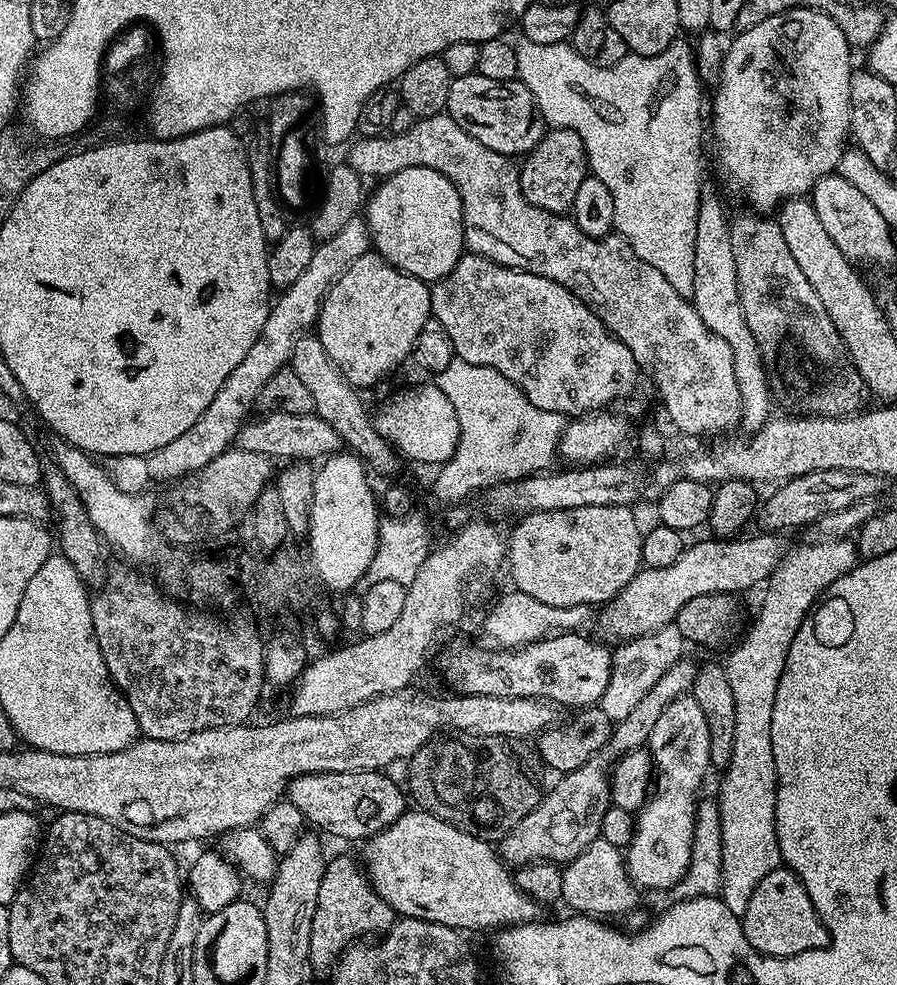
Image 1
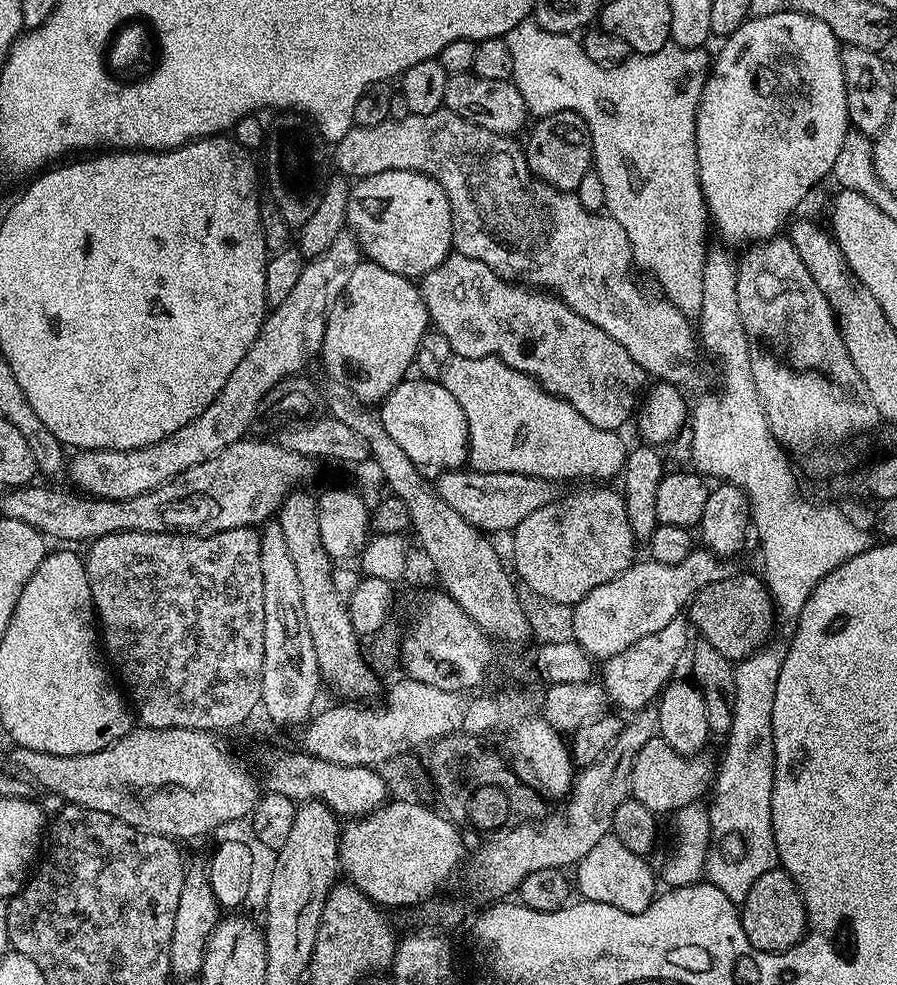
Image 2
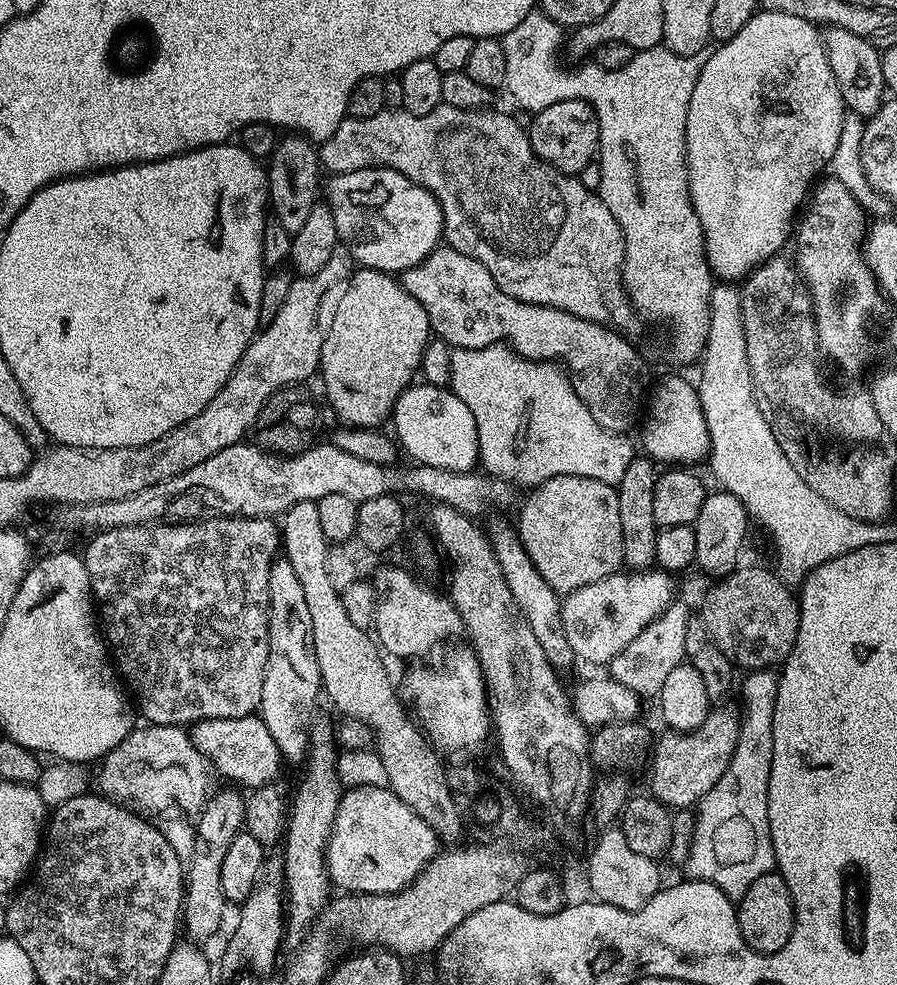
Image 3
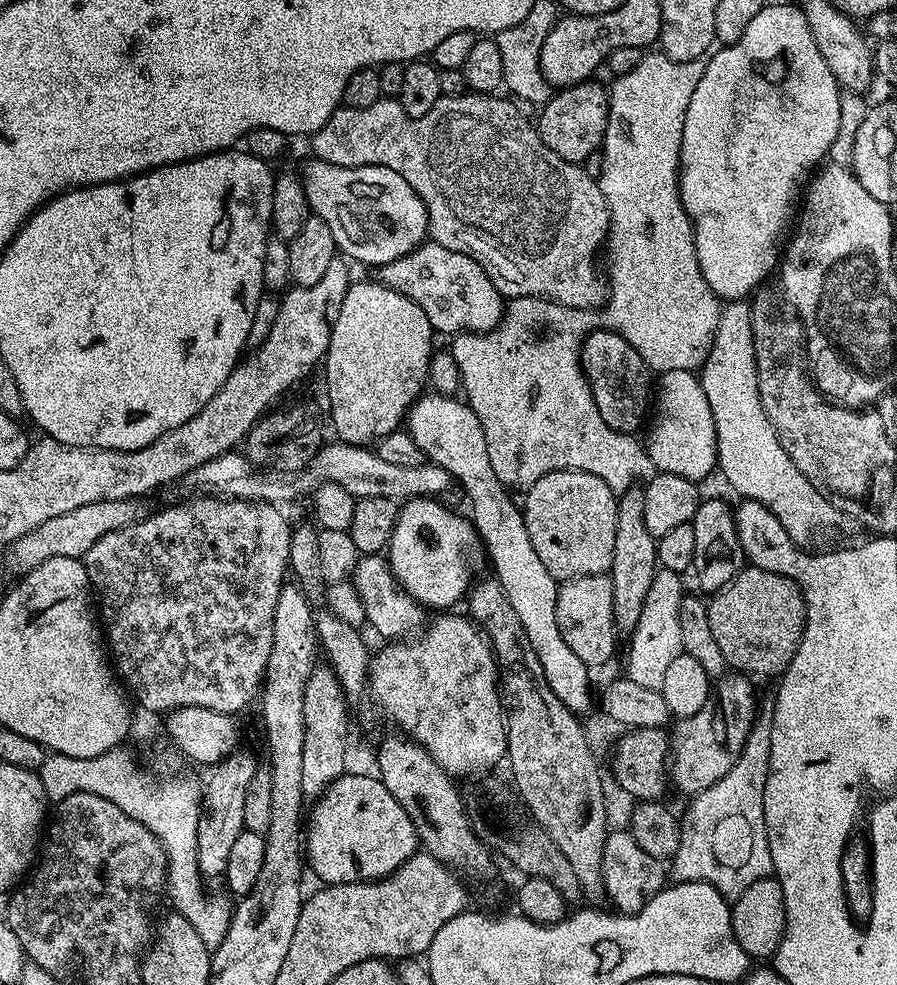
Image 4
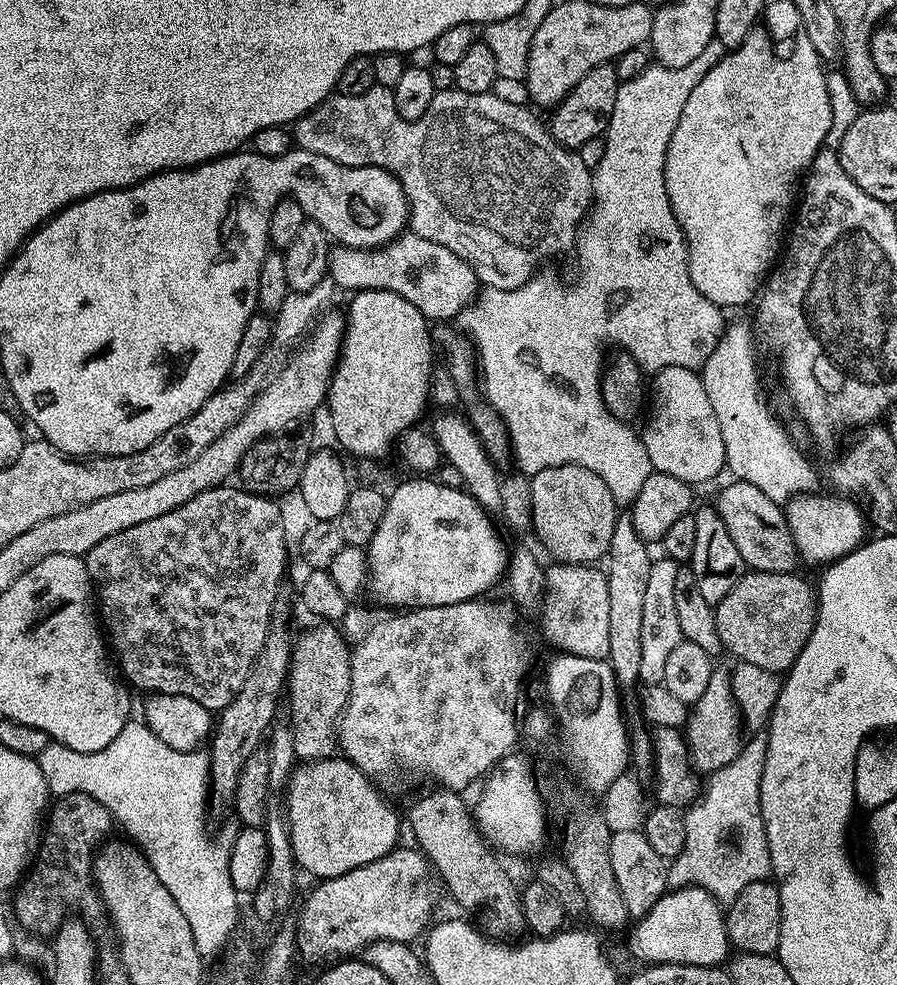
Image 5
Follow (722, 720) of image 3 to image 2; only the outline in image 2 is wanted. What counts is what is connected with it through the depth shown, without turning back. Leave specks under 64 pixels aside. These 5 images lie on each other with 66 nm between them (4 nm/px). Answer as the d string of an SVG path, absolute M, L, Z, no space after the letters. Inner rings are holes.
M660 735L650 738L634 758L631 799L642 802L642 806L657 814L676 814L687 809L684 807L694 803L703 792L705 795L713 783L714 764L706 757L704 754L681 756Z

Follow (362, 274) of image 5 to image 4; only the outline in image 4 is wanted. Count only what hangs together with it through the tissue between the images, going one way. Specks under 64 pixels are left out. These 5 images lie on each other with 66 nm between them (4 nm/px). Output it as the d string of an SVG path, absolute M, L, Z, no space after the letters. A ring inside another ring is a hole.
M425 242L410 254L375 269L375 279L390 290L410 298L419 306L422 314L430 318L433 333L463 334L488 332L500 322L506 307L505 297L490 282L486 270L474 258L458 254L458 250L446 250L446 246Z

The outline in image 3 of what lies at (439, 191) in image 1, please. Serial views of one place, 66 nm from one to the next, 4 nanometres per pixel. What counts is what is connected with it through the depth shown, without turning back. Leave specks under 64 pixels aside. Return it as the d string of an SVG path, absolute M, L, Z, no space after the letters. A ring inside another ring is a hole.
M363 168L353 172L338 172L326 184L326 203L334 218L334 226L340 235L339 243L347 248L353 261L360 268L373 268L379 272L402 274L410 266L418 266L435 248L441 247L444 235L442 210L422 186L410 182L402 174L389 168Z

